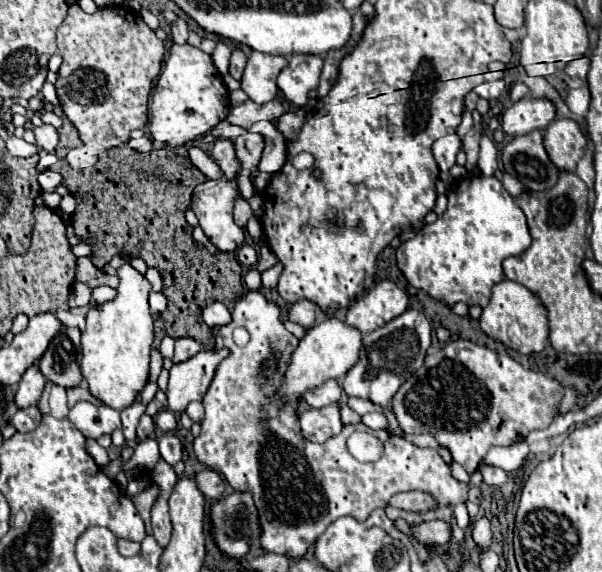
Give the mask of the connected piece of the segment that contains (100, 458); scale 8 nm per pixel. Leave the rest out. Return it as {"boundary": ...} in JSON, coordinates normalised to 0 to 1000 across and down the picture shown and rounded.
{"boundary":[[[150,766],[143,769],[143,788],[156,801],[156,808],[163,815],[176,815],[179,811],[179,790],[166,776],[159,776],[158,767]]]}

